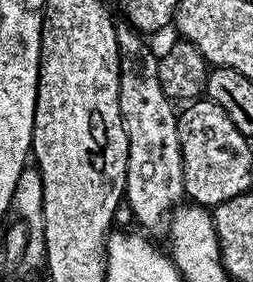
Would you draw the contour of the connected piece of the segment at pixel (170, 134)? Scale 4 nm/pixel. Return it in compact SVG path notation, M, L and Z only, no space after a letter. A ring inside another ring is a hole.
M118 26L117 44L121 54L119 109L129 142L124 202L139 226L157 227L166 222L167 216L185 195L183 161L179 149L178 112L173 111L174 104L159 85L158 56L153 55L152 49L145 47L141 39L144 39L142 32L134 27Z

